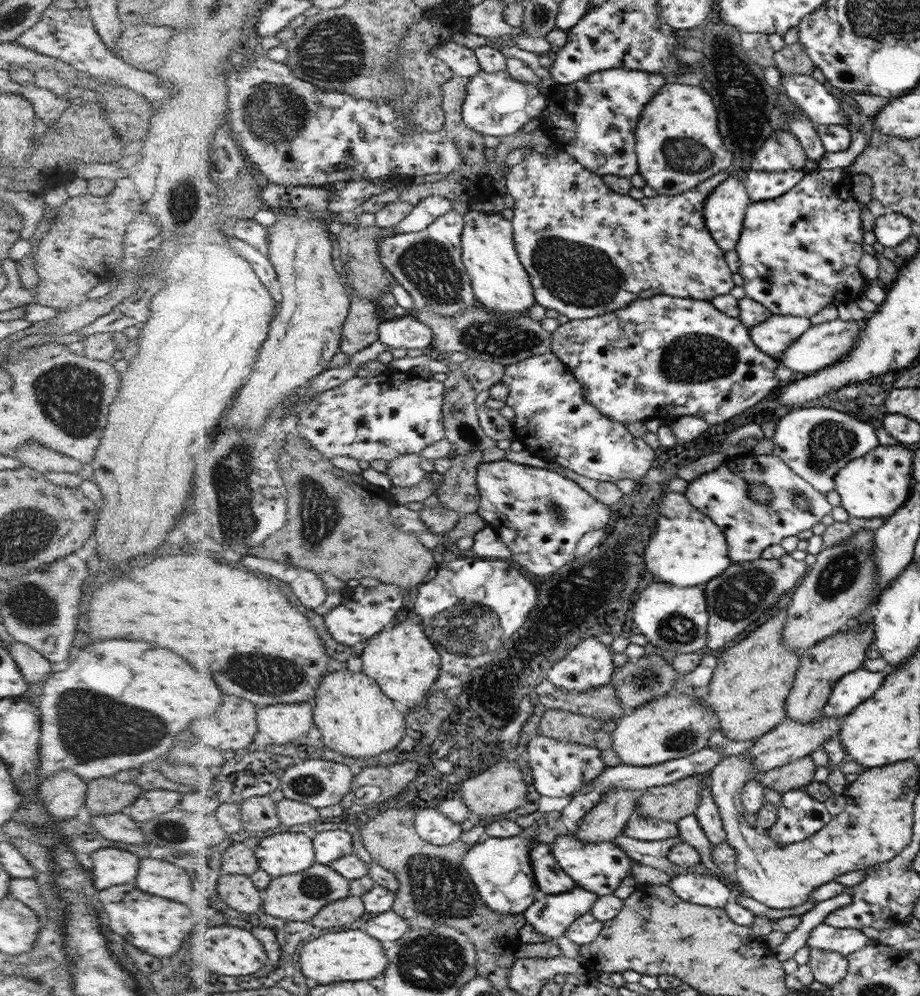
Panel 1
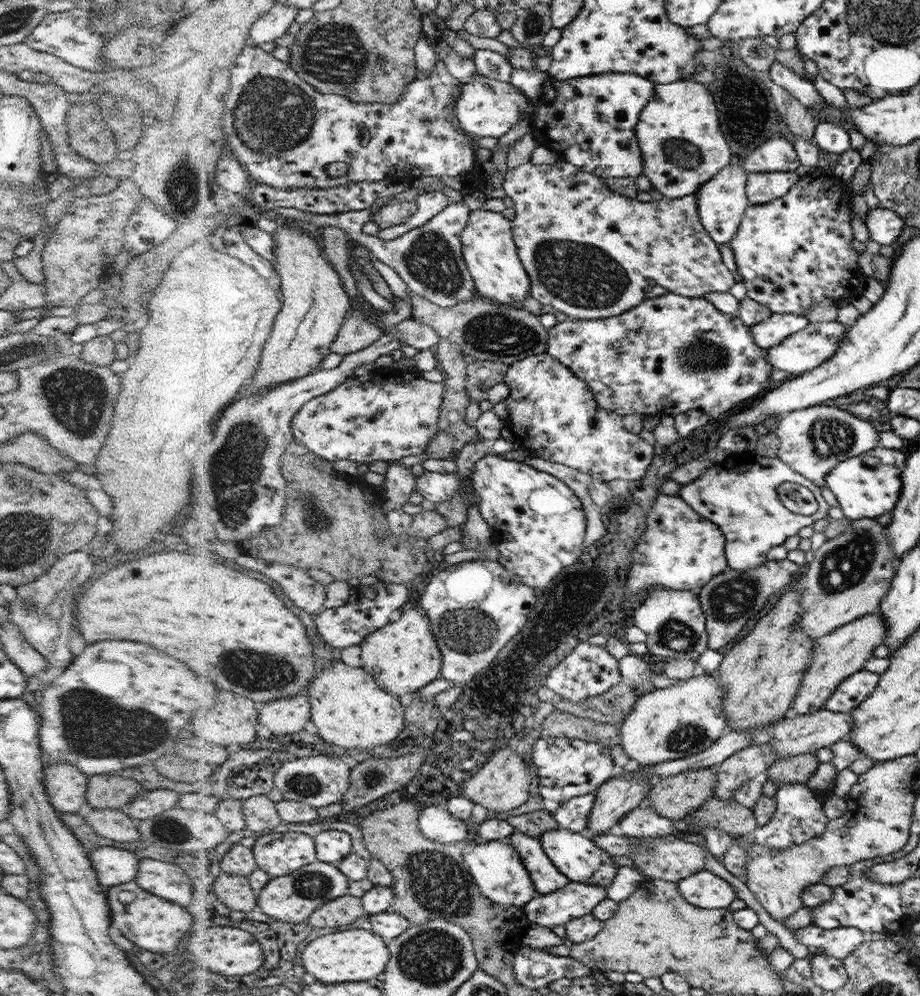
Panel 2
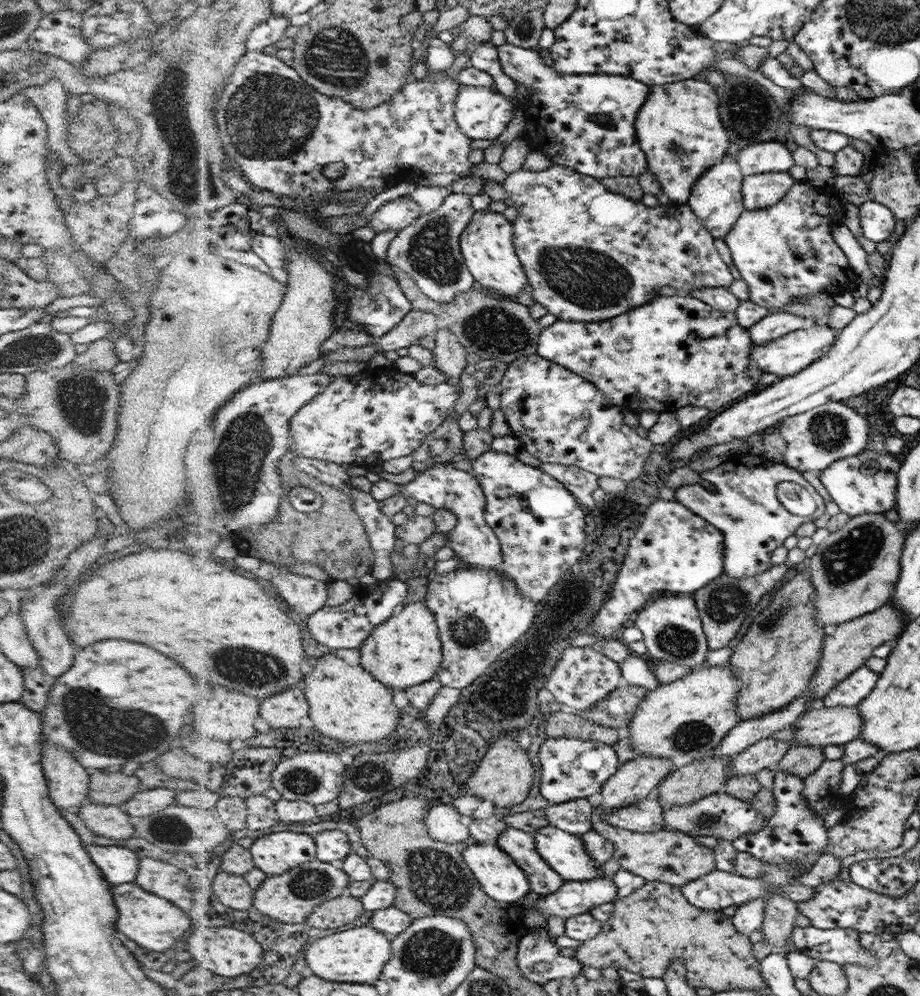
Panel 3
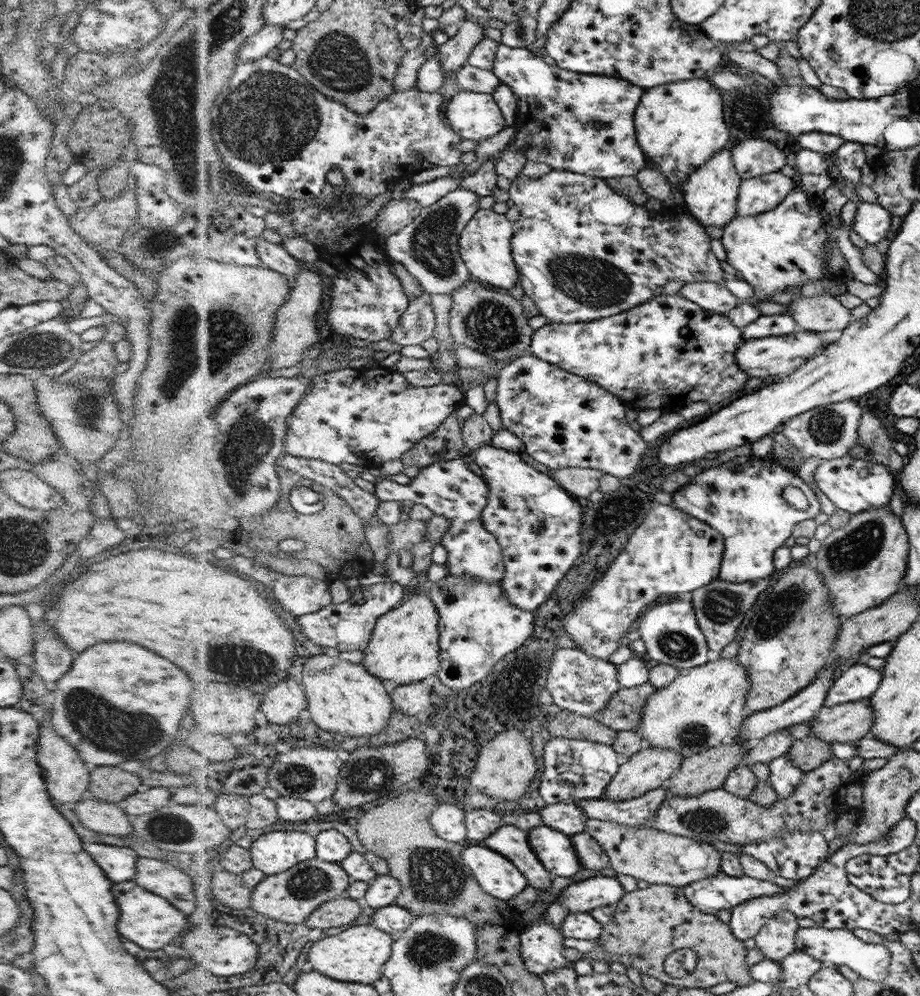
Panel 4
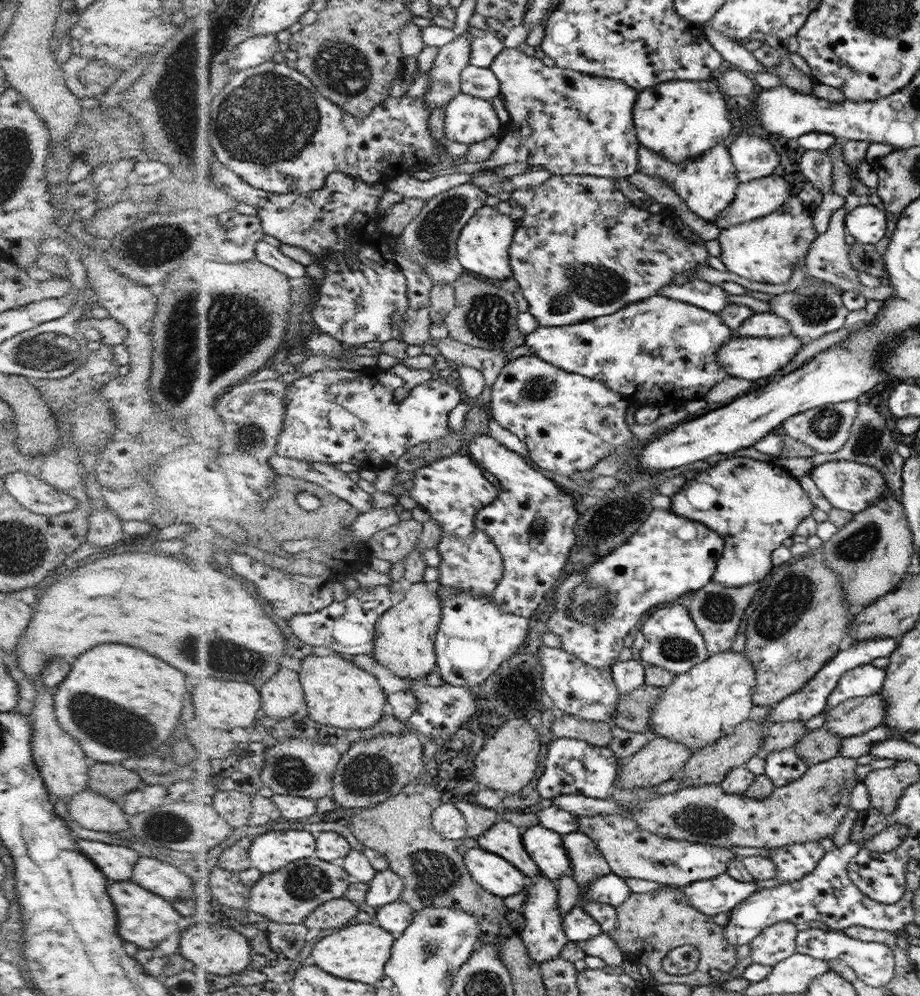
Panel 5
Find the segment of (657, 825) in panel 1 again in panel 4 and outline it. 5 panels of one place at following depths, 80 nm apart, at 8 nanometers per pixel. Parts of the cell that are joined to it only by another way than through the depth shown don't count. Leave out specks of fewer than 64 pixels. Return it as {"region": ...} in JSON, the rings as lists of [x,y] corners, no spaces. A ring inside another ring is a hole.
{"region":[[[660,786],[634,800],[610,801],[601,798],[576,800],[575,803],[590,818],[614,821],[621,825],[648,827],[647,820],[655,815],[656,809],[665,799],[666,788]]]}

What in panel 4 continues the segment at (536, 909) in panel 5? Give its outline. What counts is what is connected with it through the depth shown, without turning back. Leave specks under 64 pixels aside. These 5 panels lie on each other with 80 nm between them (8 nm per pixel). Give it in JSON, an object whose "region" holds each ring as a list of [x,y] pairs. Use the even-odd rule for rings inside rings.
{"region":[[[545,912],[541,917],[525,927],[521,932],[521,950],[525,967],[539,977],[563,966],[573,966],[572,962],[566,961],[562,956],[566,938],[564,932],[556,930],[546,920]]]}

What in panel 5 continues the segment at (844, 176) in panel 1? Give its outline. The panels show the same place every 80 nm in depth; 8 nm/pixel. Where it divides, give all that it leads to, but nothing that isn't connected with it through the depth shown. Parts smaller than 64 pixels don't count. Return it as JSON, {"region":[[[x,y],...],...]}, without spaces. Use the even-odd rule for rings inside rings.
{"region":[[[790,195],[778,210],[765,217],[722,229],[717,239],[722,247],[719,258],[736,276],[752,282],[783,285],[789,282],[795,269],[805,270],[817,236],[812,226],[812,210],[805,208],[796,195]]]}

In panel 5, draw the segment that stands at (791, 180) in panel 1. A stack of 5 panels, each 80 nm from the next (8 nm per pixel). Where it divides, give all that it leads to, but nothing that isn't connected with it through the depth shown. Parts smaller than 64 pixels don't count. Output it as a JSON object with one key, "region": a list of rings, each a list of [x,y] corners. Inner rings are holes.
{"region":[[[778,175],[741,183],[730,208],[715,223],[719,229],[750,222],[778,210],[791,195],[788,181]]]}

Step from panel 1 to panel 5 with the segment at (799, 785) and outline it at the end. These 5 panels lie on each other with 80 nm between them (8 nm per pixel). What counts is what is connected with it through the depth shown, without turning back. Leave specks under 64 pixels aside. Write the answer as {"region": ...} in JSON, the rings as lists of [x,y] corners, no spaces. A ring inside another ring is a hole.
{"region":[[[818,728],[807,732],[794,748],[798,756],[806,762],[806,766],[812,767],[838,757],[841,751],[841,740],[826,728]]]}

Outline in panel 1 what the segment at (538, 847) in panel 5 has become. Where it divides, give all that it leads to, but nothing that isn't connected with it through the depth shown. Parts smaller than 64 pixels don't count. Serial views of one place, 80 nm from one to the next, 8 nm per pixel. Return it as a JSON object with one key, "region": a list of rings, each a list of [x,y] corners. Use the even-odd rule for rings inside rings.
{"region":[[[574,834],[558,835],[555,838],[553,852],[558,863],[564,868],[566,874],[574,879],[577,886],[600,896],[612,895],[624,877],[632,875],[632,862],[626,852],[613,842],[587,843],[577,839]]]}

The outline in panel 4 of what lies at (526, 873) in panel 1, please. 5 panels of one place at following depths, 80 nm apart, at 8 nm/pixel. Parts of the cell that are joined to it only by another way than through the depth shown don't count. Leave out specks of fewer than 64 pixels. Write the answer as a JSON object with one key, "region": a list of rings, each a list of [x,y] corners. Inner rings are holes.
{"region":[[[468,846],[464,858],[478,882],[494,898],[507,902],[529,885],[516,864],[498,854],[498,851],[490,850],[490,847]]]}

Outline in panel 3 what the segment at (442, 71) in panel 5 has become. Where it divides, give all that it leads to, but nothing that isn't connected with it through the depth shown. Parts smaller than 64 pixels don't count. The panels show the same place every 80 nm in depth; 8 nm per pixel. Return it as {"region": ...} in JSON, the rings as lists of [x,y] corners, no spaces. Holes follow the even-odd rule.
{"region":[[[470,15],[466,22],[459,24],[459,28],[460,36],[449,40],[449,46],[455,57],[461,52],[469,52],[472,45],[477,47],[485,41],[490,41],[493,32],[488,17],[478,15]]]}

